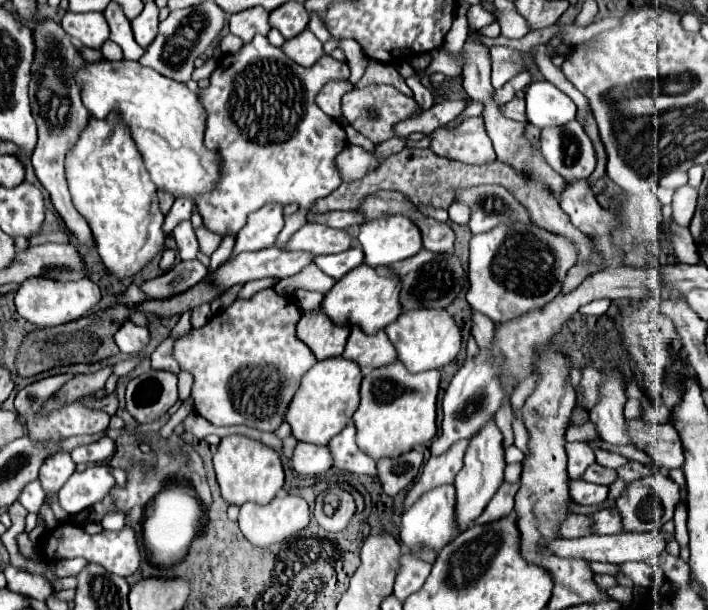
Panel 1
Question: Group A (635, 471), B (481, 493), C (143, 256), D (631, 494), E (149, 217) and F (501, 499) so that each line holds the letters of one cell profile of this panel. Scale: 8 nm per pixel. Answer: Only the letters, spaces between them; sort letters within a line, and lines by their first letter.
A
B
C E
D
F

